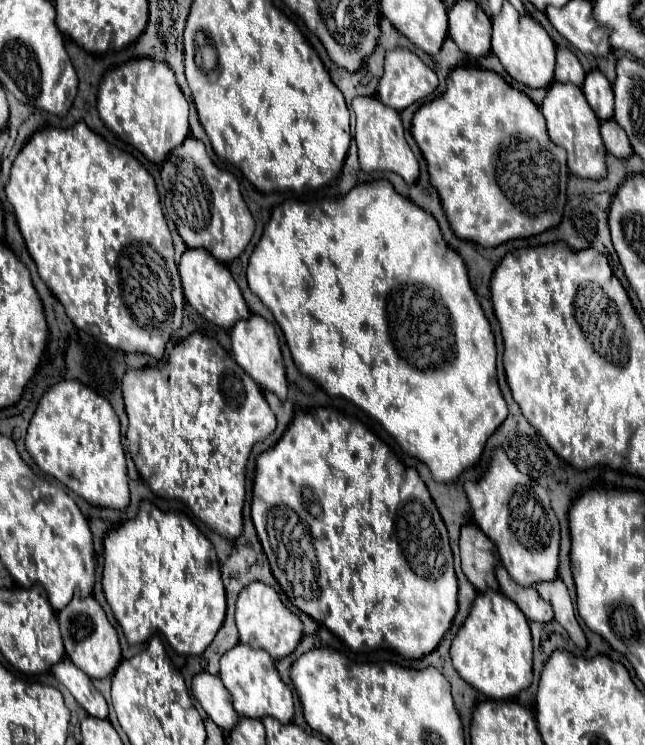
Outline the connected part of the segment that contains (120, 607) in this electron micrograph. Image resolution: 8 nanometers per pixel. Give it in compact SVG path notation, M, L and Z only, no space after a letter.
M142 501L134 519L106 535L104 555L102 587L128 643L146 643L154 633L162 633L180 655L202 655L224 621L226 597L216 551L200 529L182 513L164 513L150 501Z

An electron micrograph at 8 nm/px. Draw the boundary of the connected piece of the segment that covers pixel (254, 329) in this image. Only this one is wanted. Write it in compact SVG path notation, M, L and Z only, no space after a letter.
M252 313L246 321L238 321L232 327L230 339L232 339L232 355L234 355L236 363L248 375L252 375L252 379L264 391L272 391L272 393L276 393L284 401L286 399L286 391L288 391L288 381L286 381L284 361L282 361L282 353L280 353L280 345L278 345L278 337L276 337L274 325L270 325L264 317Z

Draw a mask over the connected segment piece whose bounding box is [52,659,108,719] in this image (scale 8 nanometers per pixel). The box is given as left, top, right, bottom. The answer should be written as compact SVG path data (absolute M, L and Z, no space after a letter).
M64 659L64 661L56 663L56 667L52 667L52 673L74 695L74 699L86 709L88 715L100 717L100 719L108 717L106 699L92 685L92 679L88 675L84 675L84 671L80 671L76 665L72 665L68 659Z

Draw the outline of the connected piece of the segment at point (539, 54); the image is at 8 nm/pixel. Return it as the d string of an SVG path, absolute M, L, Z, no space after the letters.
M510 3L502 5L502 11L492 17L492 53L500 59L508 75L532 89L548 87L554 81L556 45L544 27L530 15L518 15Z

